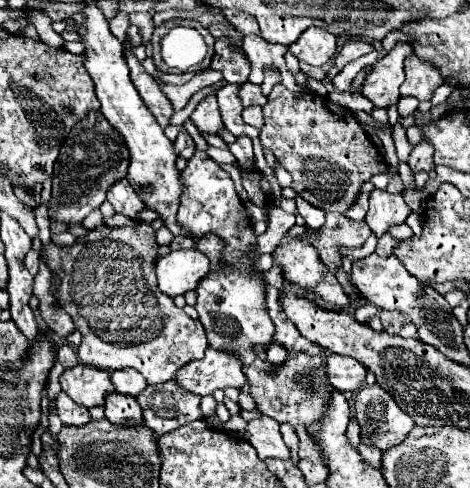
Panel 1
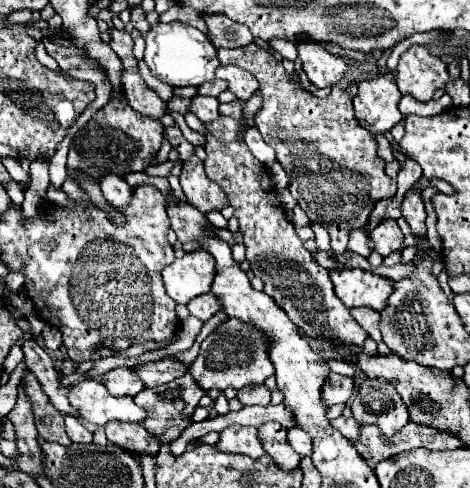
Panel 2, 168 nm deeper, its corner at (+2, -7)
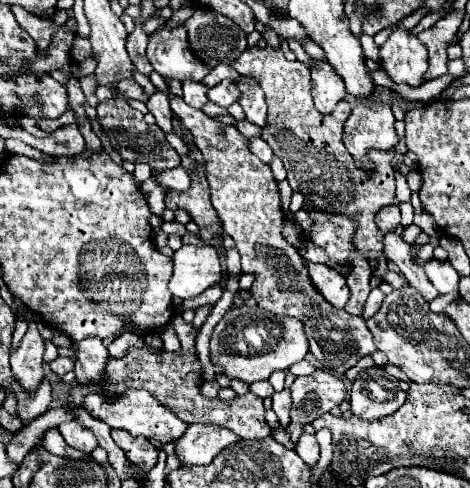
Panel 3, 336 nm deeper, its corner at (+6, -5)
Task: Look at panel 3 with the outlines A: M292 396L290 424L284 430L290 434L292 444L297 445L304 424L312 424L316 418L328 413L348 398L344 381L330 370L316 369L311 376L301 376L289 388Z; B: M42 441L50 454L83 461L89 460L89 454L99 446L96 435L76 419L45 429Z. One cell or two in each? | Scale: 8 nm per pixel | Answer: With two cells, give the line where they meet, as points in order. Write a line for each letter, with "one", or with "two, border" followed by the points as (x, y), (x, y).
A: one
B: two, border (58, 427), (59, 433), (69, 445), (88, 454)

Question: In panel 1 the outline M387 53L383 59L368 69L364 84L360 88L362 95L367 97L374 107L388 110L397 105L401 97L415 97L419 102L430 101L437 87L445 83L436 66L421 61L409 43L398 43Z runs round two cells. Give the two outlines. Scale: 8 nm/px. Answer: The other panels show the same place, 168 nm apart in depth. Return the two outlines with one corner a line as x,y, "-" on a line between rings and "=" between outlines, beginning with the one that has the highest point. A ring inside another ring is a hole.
398,43
383,59
368,69
360,90
378,109
390,109
401,98
399,87
405,80
404,60
413,53
409,43
=
414,52
404,60
405,80
399,87
401,97
415,97
417,101
430,101
444,78
434,64
421,61

